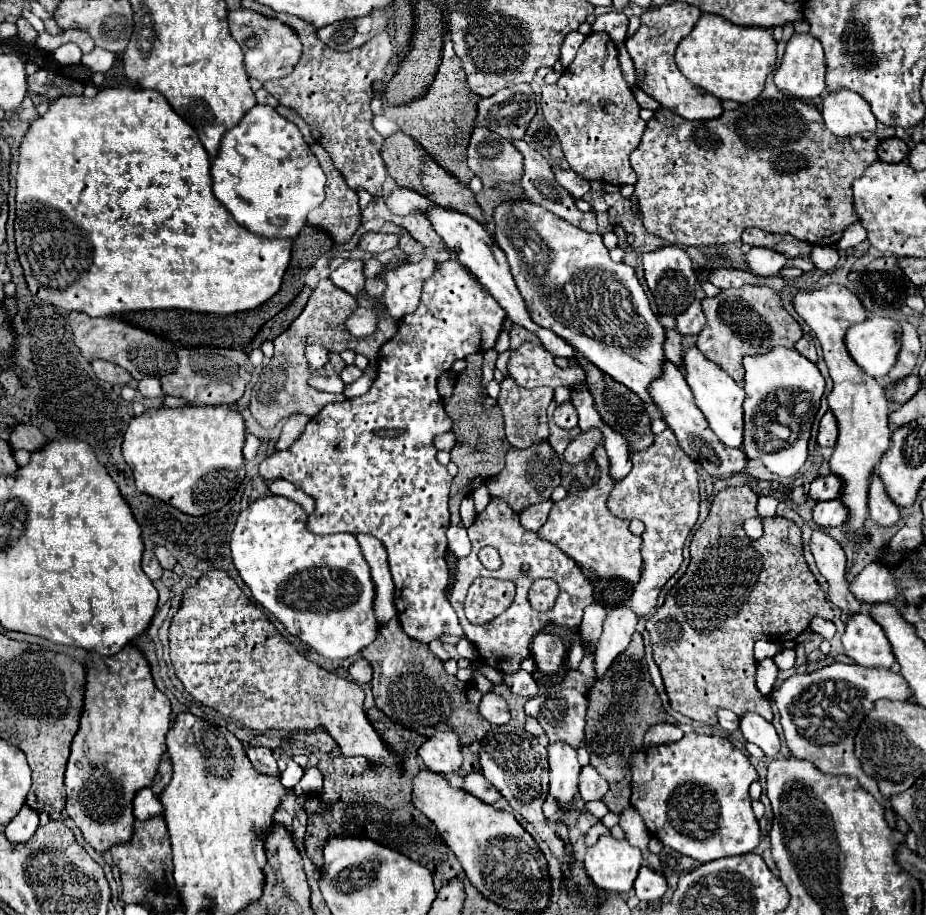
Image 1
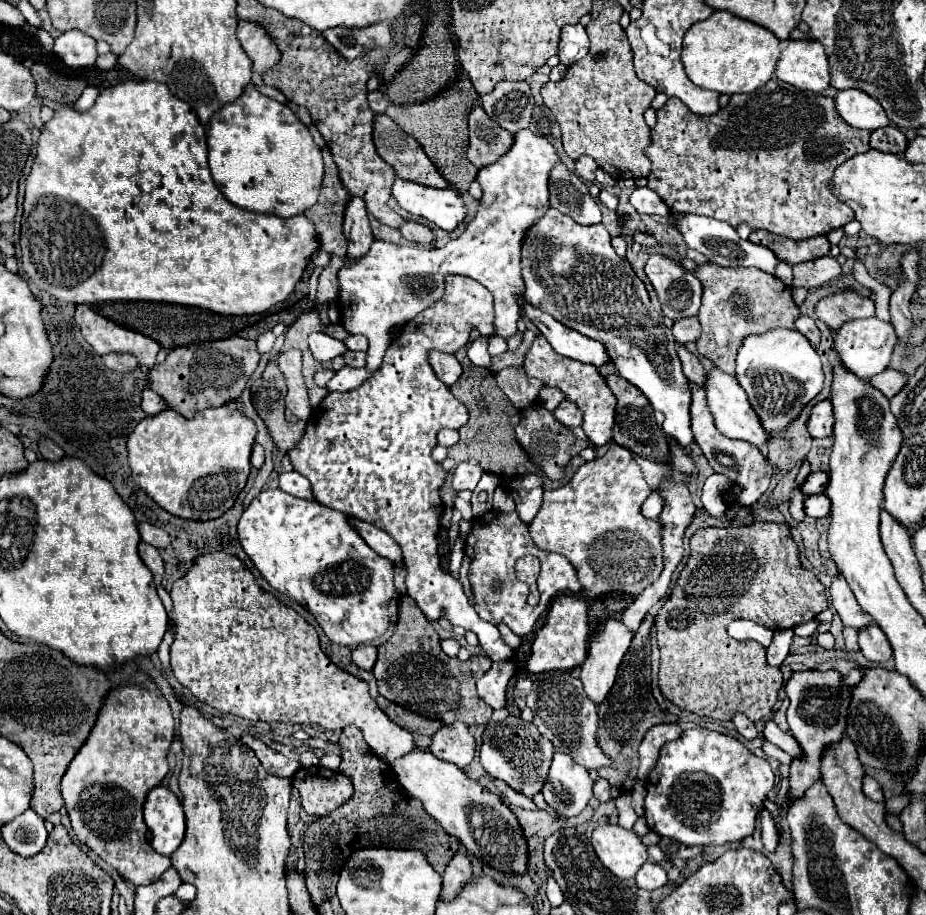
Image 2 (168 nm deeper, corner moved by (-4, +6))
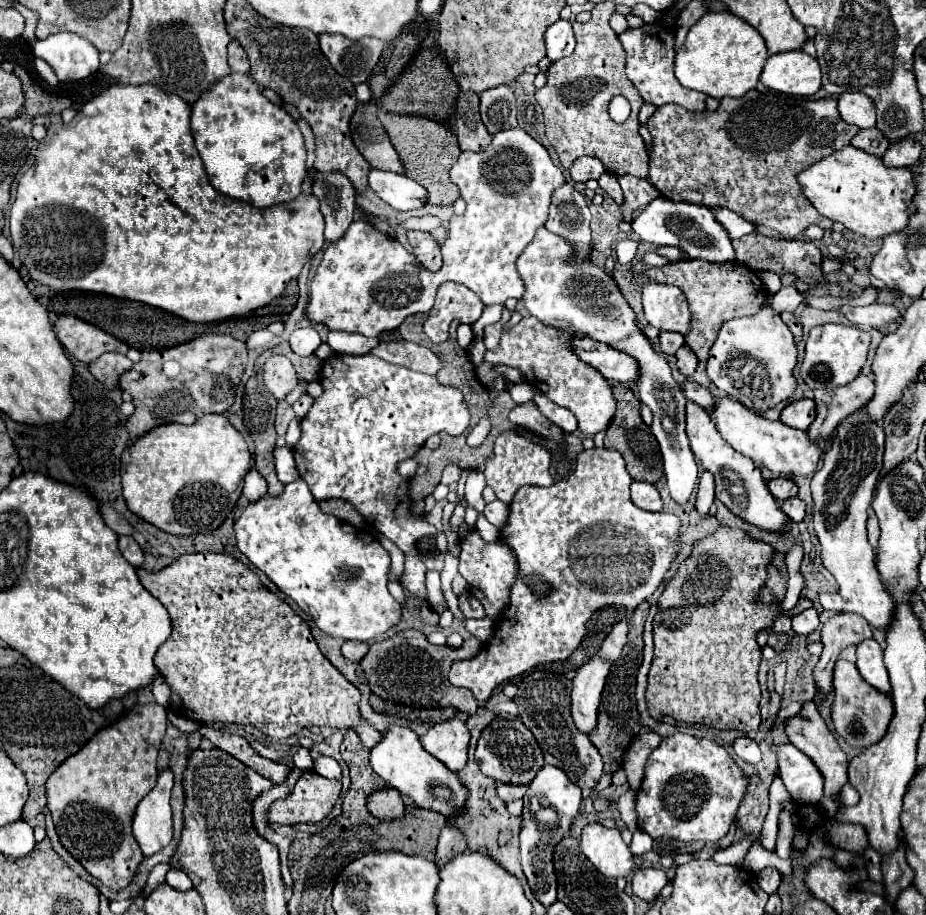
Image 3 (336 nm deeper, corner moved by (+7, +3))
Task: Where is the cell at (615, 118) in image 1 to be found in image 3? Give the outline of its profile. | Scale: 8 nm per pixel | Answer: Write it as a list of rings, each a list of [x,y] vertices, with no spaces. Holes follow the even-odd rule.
[[[604,1],[592,9],[592,19],[588,23],[572,23],[576,49],[570,57],[558,59],[548,67],[548,81],[542,89],[536,89],[536,101],[544,113],[546,137],[556,149],[564,169],[570,169],[574,159],[590,155],[602,159],[606,169],[614,175],[646,177],[648,155],[644,139],[638,133],[638,111],[644,101],[624,73],[626,53],[610,27],[610,15],[614,11],[616,3]],[[616,95],[628,97],[632,105],[632,113],[624,123],[614,123],[608,115],[608,103]]]

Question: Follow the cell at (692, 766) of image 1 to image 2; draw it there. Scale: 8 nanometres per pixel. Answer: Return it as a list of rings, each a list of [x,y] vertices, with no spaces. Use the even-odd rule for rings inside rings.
[[[693,728],[685,730],[679,740],[667,742],[661,748],[661,756],[649,772],[645,788],[645,820],[655,834],[687,846],[719,846],[741,842],[755,832],[755,820],[763,808],[763,798],[773,788],[773,770],[765,758],[749,752],[743,742],[721,732]]]

